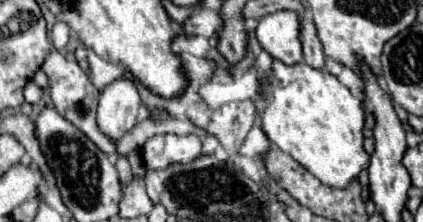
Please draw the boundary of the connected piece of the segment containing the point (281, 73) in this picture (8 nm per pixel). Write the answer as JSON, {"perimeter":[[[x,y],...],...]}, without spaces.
{"perimeter":[[[273,60],[273,74],[265,86],[271,102],[261,112],[261,128],[267,138],[299,162],[307,172],[327,186],[347,186],[369,164],[369,154],[363,150],[363,106],[353,98],[333,74],[315,70],[307,64],[287,66]]]}

